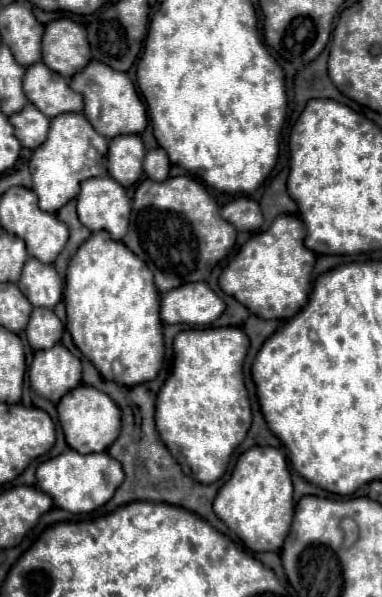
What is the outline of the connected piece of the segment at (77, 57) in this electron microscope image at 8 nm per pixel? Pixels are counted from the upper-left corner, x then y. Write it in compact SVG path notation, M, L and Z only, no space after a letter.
M68 18L46 24L42 62L46 62L50 70L62 74L68 80L78 70L84 70L84 66L90 62L90 46L86 42L84 26Z

